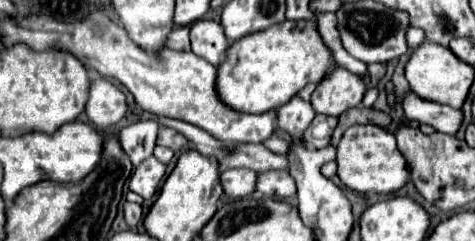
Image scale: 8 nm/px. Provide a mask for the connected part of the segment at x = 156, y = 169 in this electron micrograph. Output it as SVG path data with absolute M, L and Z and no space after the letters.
M151 156L151 158L143 160L135 168L135 172L133 172L131 180L129 180L129 188L133 192L137 192L139 196L143 196L145 200L149 200L155 194L165 170L167 170L167 166L161 164L155 156Z

